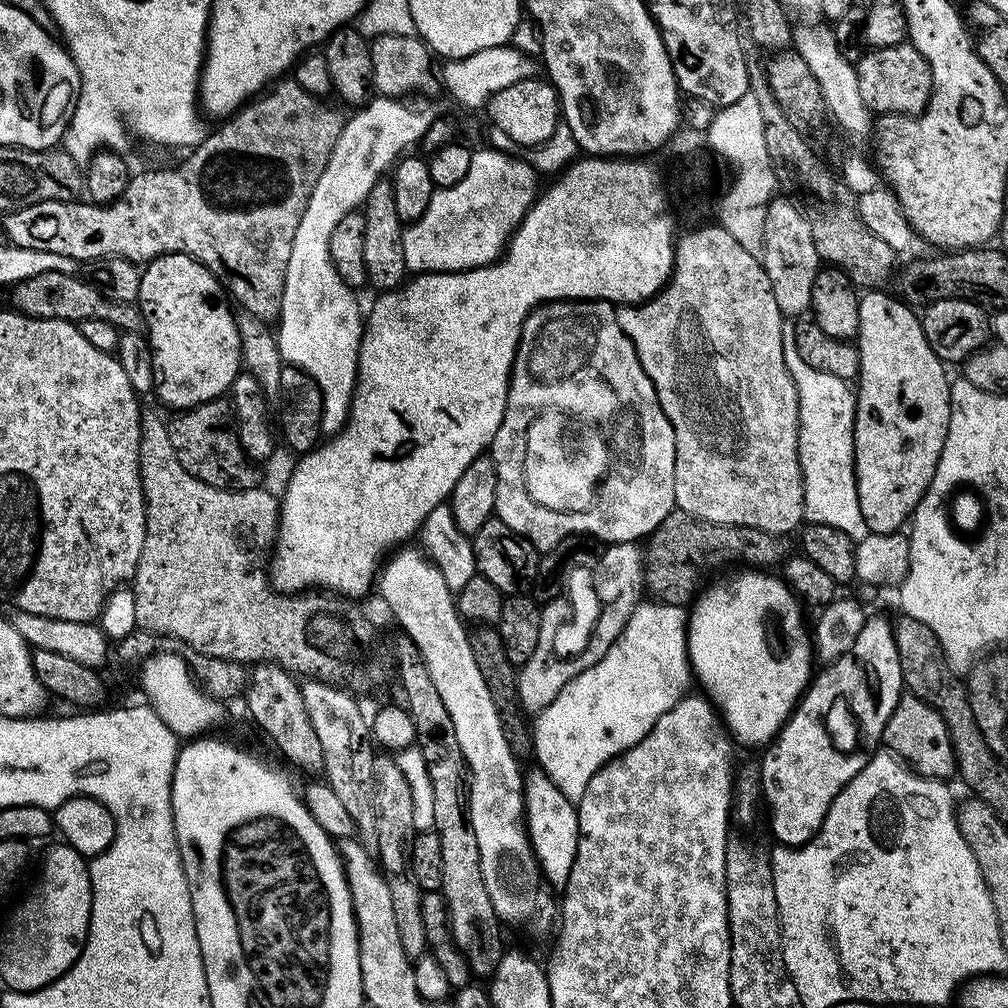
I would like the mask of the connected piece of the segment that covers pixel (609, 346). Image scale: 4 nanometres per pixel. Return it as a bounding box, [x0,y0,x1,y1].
[490,300,676,550]

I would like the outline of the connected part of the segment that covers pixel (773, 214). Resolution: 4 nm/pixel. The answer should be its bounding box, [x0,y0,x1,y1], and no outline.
[762,194,822,318]

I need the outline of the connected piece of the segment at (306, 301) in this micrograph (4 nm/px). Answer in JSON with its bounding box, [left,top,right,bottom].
[274,95,438,434]

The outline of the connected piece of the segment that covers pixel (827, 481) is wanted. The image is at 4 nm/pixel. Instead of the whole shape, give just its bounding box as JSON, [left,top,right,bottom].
[784,339,869,542]

